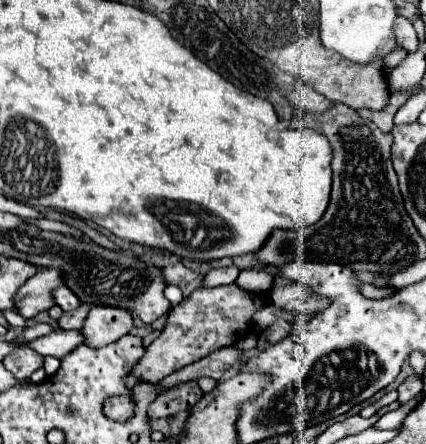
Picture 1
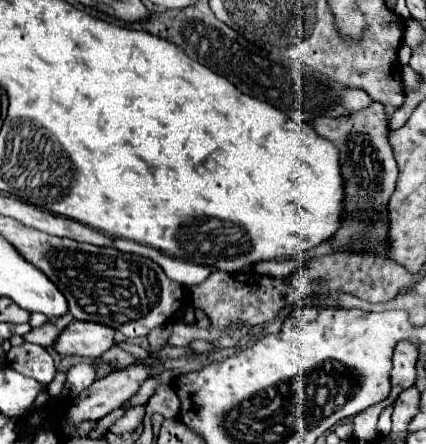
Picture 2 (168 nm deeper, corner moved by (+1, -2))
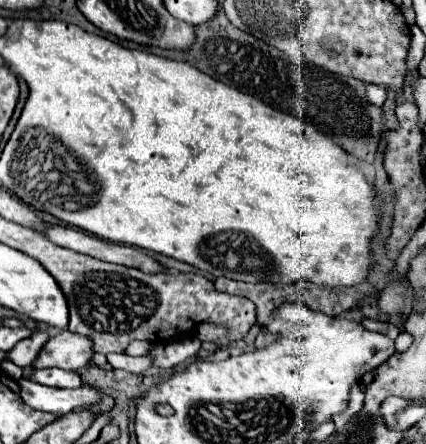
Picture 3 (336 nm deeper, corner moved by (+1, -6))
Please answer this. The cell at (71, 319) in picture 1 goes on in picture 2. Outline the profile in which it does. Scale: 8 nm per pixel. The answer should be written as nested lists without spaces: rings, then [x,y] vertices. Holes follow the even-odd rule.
[[[68,313],[68,315],[62,315],[62,317],[54,319],[54,321],[48,321],[46,325],[42,325],[42,327],[38,327],[38,329],[32,329],[30,333],[26,333],[26,335],[24,335],[24,341],[36,343],[36,345],[40,345],[40,347],[52,345],[52,343],[58,339],[58,335],[66,329],[66,325],[70,325],[72,321],[74,321],[74,317],[72,317],[70,313]]]

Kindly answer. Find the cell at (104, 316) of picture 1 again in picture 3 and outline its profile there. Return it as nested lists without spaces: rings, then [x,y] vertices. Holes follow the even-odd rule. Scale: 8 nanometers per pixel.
[[[62,331],[44,343],[32,367],[58,367],[66,371],[78,371],[90,363],[92,353],[94,351],[90,351],[90,339],[82,339],[82,335],[74,335],[70,331]]]

